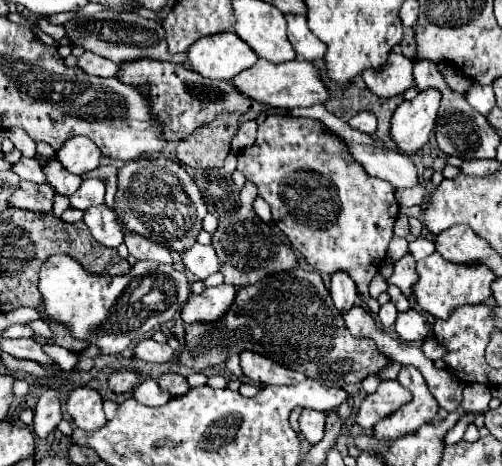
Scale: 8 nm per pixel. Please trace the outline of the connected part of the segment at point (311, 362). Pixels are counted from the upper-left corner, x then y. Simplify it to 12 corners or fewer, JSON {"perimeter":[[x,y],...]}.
{"perimeter":[[302,266],[238,288],[222,320],[186,326],[192,372],[242,350],[332,388],[388,358],[348,332]]}

